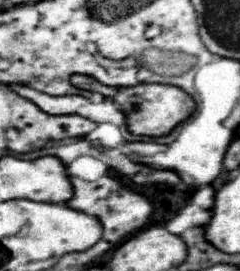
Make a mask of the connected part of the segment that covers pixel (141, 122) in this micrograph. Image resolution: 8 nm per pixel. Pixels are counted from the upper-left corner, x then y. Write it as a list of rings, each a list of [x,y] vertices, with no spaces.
[[[73,75],[71,77],[71,85],[77,89],[85,89],[85,91],[97,91],[103,97],[111,99],[115,105],[119,105],[119,109],[125,113],[127,119],[127,129],[133,135],[143,135],[143,137],[161,137],[173,131],[175,125],[179,125],[181,121],[189,119],[191,113],[195,111],[195,101],[179,87],[175,85],[155,85],[155,83],[143,83],[143,85],[135,85],[135,87],[107,87],[101,85],[99,81],[95,81],[93,77],[87,75]]]

